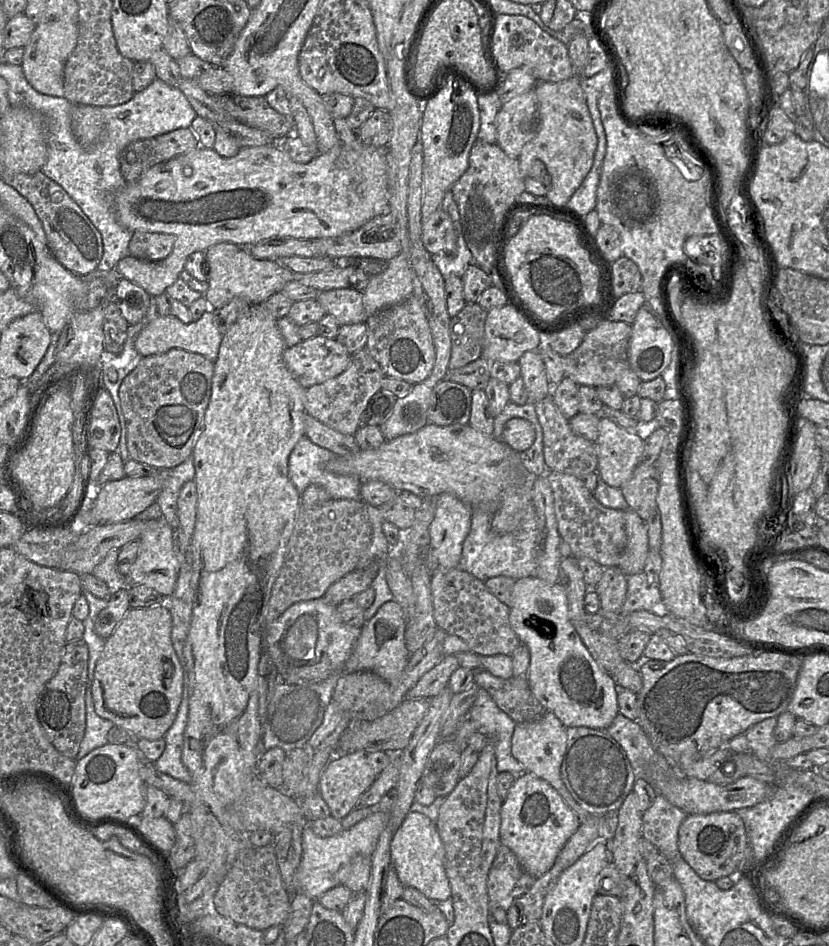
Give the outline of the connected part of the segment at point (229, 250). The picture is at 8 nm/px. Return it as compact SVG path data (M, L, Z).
M218 243L205 253L208 289L203 295L211 309L218 309L235 297L251 304L259 304L274 294L280 293L289 282L294 281L295 273L277 261L254 258L245 247L233 243Z

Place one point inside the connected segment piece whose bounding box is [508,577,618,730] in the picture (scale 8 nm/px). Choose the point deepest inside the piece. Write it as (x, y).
(563, 676)

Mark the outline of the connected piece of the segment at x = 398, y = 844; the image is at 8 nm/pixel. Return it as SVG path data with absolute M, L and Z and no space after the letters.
M408 812L390 842L391 864L403 887L412 887L430 900L451 898L445 871L445 848L435 821L419 812Z

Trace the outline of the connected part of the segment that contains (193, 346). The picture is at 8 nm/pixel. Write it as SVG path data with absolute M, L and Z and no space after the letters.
M212 310L206 311L198 320L184 323L174 316L157 315L146 320L135 340L135 348L141 356L164 353L172 348L179 348L197 353L214 362L218 356L223 335L219 332Z

